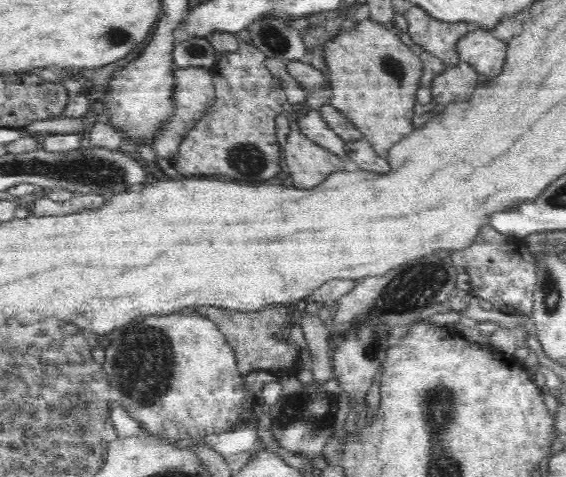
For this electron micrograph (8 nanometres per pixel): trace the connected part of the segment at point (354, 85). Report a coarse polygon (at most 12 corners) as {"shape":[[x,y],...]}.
{"shape":[[372,19],[323,41],[329,105],[386,157],[419,55]]}

